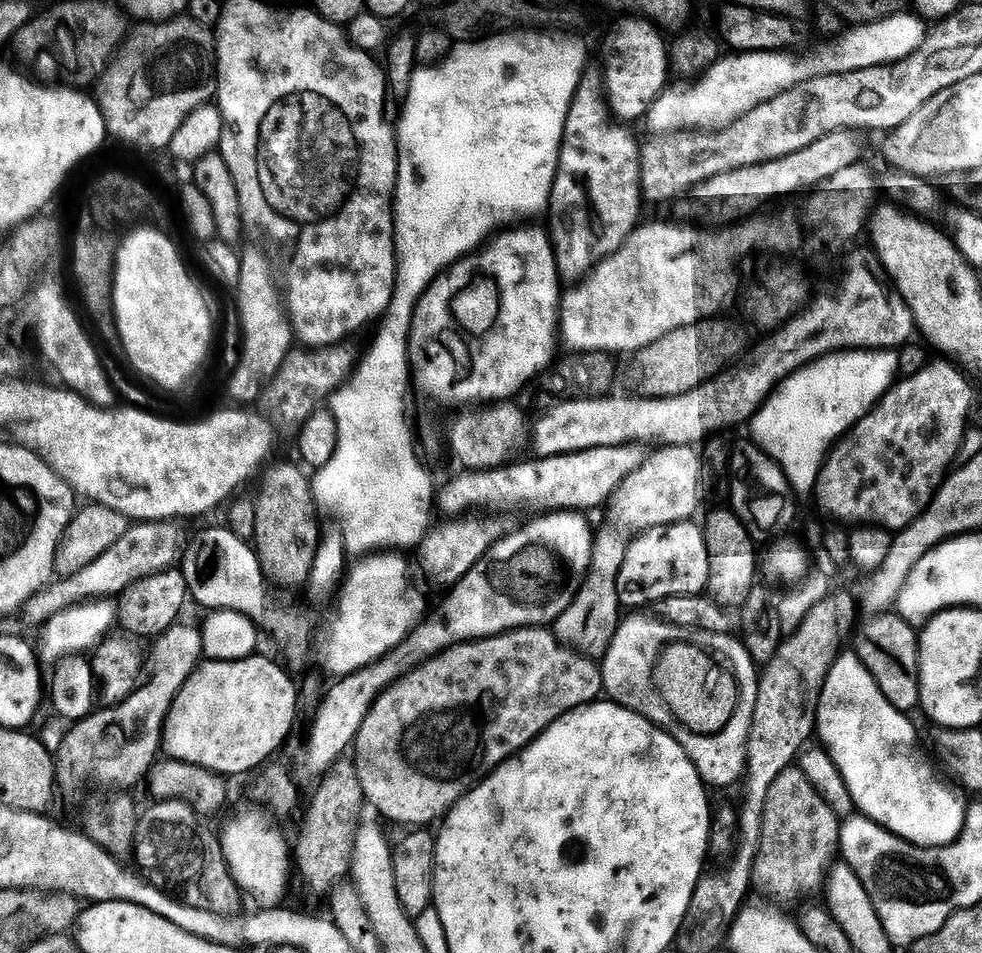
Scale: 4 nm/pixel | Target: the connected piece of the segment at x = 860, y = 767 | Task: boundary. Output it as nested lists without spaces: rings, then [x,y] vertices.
[[[848,650],[839,655],[837,660],[832,663],[831,668],[828,670],[828,677],[824,679],[824,687],[820,689],[820,703],[816,706],[818,736],[820,740],[828,736],[826,741],[823,742],[826,745],[827,754],[834,763],[840,760],[840,763],[836,766],[841,777],[844,779],[847,795],[860,807],[857,809],[859,809],[863,815],[876,821],[884,829],[889,830],[893,836],[907,840],[909,844],[915,844],[917,848],[945,848],[949,844],[957,843],[959,836],[963,832],[966,804],[963,804],[963,802],[916,757],[916,728],[900,712],[903,711],[892,704],[888,697],[885,696],[883,690],[874,682],[874,678],[866,670],[866,666],[862,666],[862,662],[856,657],[855,651]]]

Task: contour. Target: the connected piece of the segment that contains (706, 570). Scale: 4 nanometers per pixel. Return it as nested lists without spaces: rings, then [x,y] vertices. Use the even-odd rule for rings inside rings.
[[[681,522],[646,529],[629,543],[616,579],[616,598],[621,609],[644,610],[642,608],[664,599],[696,598],[705,591],[700,584],[709,585],[704,576],[713,577],[714,560],[712,556],[704,559],[704,552],[709,548],[706,543],[700,543],[705,537],[705,529],[694,523]]]

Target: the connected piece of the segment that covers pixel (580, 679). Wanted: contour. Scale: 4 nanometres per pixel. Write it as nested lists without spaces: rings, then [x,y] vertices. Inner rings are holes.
[[[515,628],[512,632],[503,632],[500,636],[487,636],[485,640],[470,640],[467,644],[456,644],[452,648],[446,649],[436,655],[436,662],[430,662],[430,680],[434,686],[440,686],[442,692],[440,696],[444,696],[440,700],[440,706],[436,704],[434,708],[426,708],[422,712],[418,712],[416,716],[412,716],[412,720],[408,720],[402,728],[394,728],[388,730],[388,726],[382,724],[372,724],[372,726],[361,726],[360,732],[357,733],[354,743],[354,753],[356,752],[356,762],[354,761],[354,769],[357,778],[361,782],[361,789],[364,792],[364,799],[369,805],[371,803],[382,815],[388,820],[393,820],[396,824],[414,824],[410,826],[432,826],[441,818],[448,815],[453,804],[464,795],[465,792],[471,792],[478,778],[492,771],[493,768],[501,765],[506,760],[511,760],[517,754],[524,751],[541,732],[556,723],[560,717],[565,716],[567,712],[575,712],[576,709],[584,707],[586,704],[599,701],[604,690],[604,679],[600,673],[600,664],[595,660],[587,660],[584,656],[577,655],[576,652],[565,648],[556,640],[555,631],[543,628]],[[403,743],[406,749],[406,757],[408,766],[412,772],[408,772],[408,776],[400,776],[400,756],[404,750],[400,747]],[[424,774],[428,779],[428,788],[420,788],[420,776]]]

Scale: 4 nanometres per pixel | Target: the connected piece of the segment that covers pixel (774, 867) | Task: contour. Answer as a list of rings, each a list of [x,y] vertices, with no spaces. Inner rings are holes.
[[[789,766],[785,772],[778,774],[774,786],[770,786],[767,796],[766,812],[762,821],[762,838],[757,861],[754,862],[753,880],[755,891],[777,900],[780,906],[790,906],[790,898],[798,898],[802,902],[802,894],[818,886],[818,882],[827,885],[829,872],[826,864],[834,864],[840,846],[841,821],[834,820],[831,807],[819,797],[814,787],[807,780],[806,774],[799,767]]]

